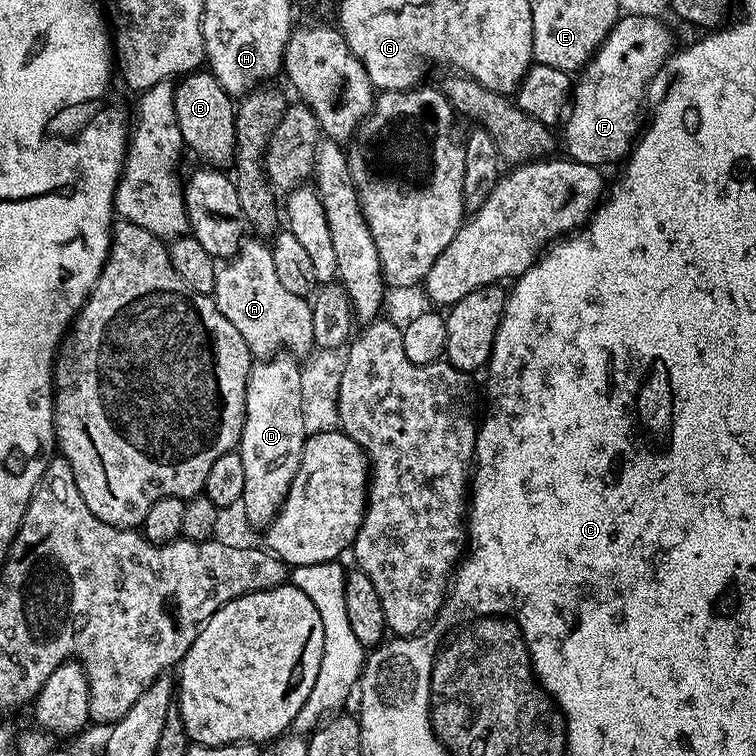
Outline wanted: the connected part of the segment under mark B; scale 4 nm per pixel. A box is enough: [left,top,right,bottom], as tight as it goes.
[174,70,236,165]

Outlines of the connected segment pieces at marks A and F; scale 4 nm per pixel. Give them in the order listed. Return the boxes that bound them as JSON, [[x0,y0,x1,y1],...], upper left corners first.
[[214,239,313,361],[562,15,674,166]]

